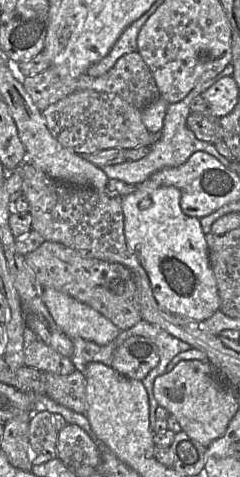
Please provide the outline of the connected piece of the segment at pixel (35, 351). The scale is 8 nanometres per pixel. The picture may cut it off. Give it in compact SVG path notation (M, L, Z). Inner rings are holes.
M39 339L27 342L24 348L24 365L58 375L68 375L76 369L70 358L61 355Z

